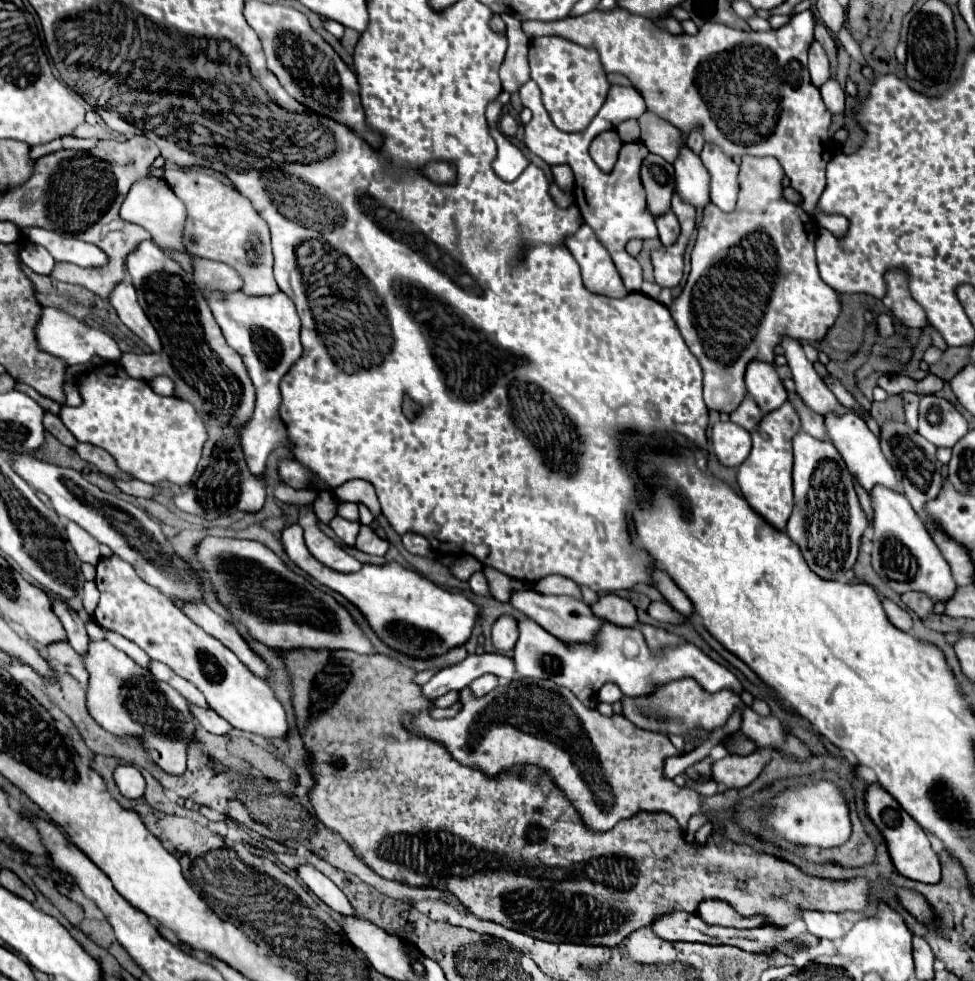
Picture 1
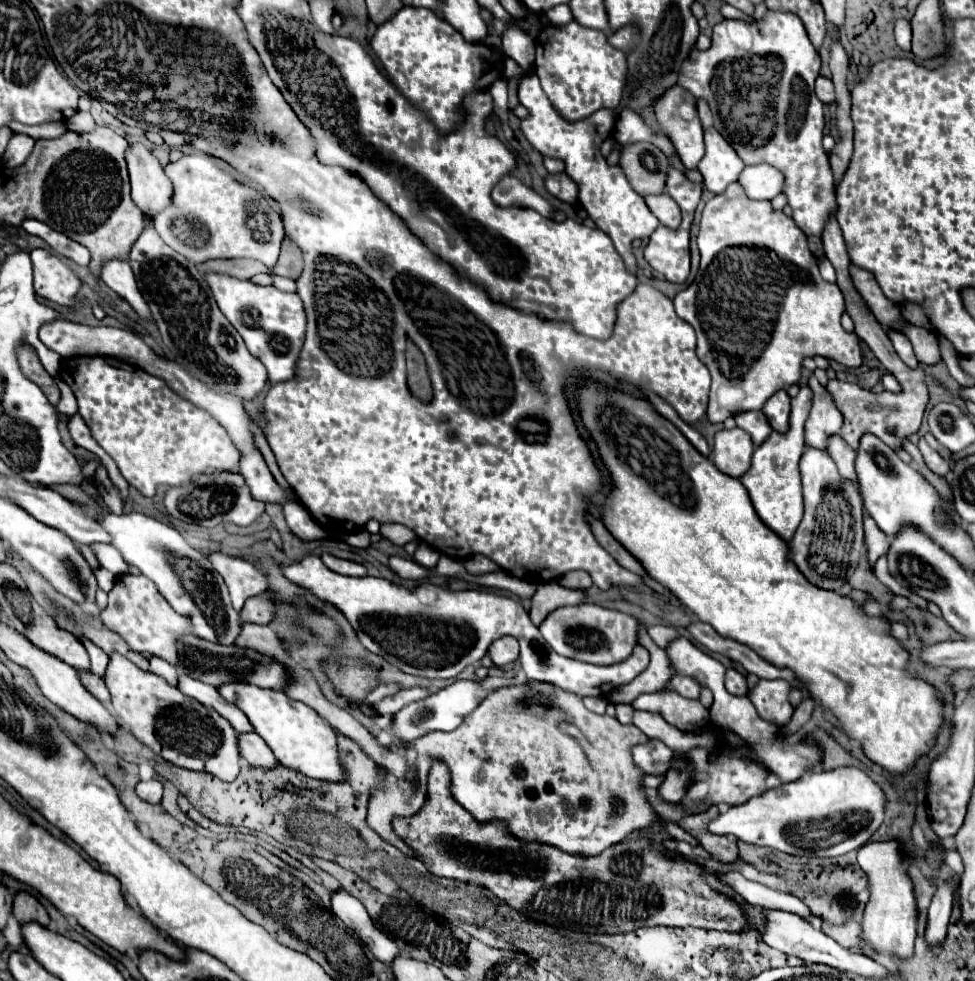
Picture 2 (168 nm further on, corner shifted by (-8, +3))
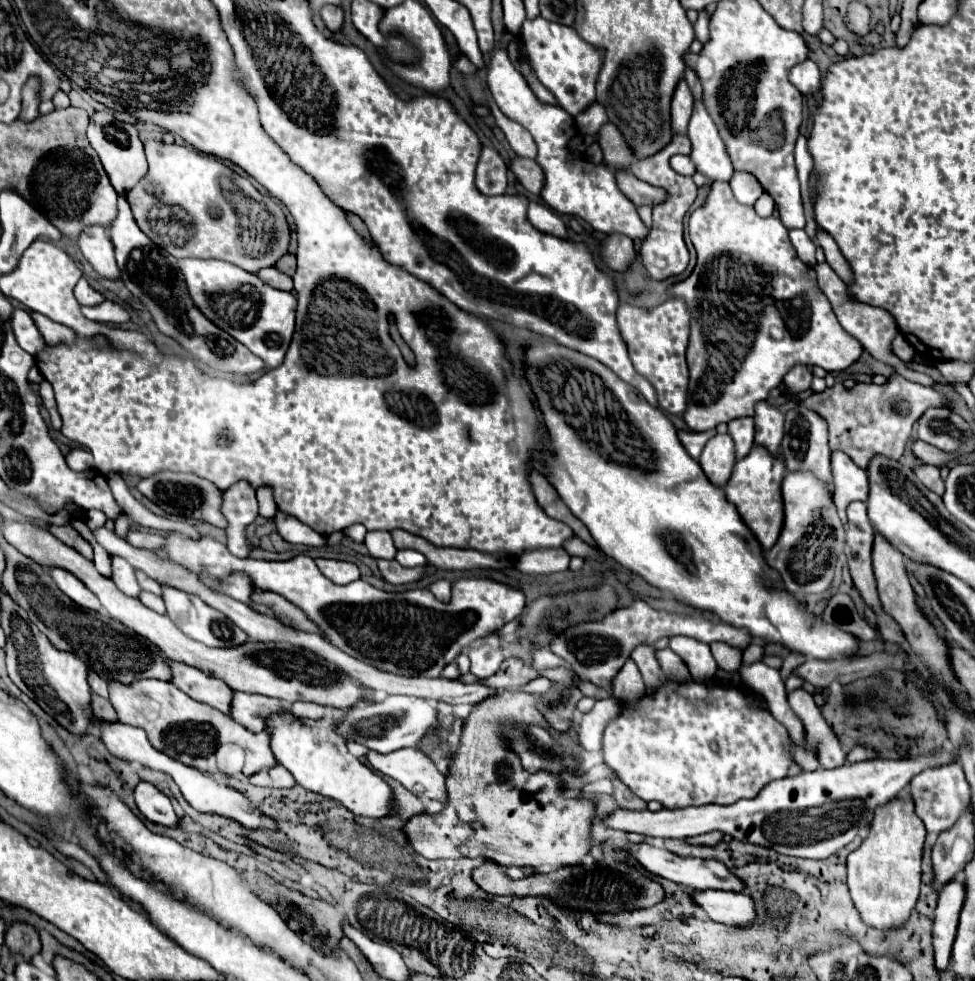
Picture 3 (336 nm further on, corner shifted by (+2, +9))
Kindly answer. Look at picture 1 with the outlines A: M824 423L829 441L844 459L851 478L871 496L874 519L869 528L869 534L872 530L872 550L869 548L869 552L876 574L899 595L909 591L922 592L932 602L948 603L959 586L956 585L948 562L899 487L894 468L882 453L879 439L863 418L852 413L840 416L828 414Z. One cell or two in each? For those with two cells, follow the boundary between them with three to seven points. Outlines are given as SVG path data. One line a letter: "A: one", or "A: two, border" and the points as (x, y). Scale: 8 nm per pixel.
A: two, border (902, 493), (878, 484), (870, 492), (870, 495)

